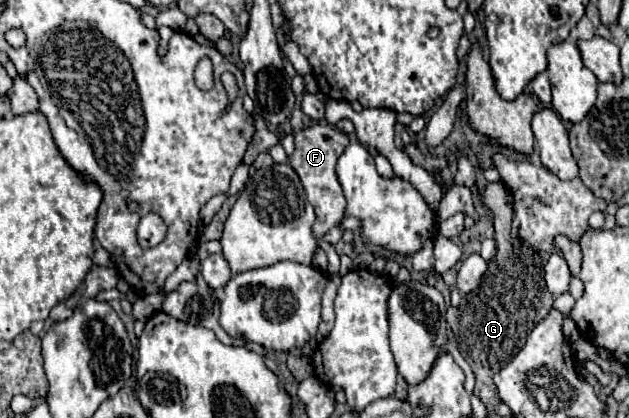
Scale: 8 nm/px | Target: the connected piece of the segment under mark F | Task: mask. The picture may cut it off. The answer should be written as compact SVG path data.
M316 122L308 128L294 132L294 152L292 152L288 162L296 170L296 174L300 176L300 182L306 190L306 196L316 210L316 224L314 224L314 236L316 238L320 238L332 226L338 226L344 218L346 198L342 194L342 186L340 186L340 180L336 174L336 162L348 144L350 144L348 134L344 134L338 128L324 124L324 122Z

